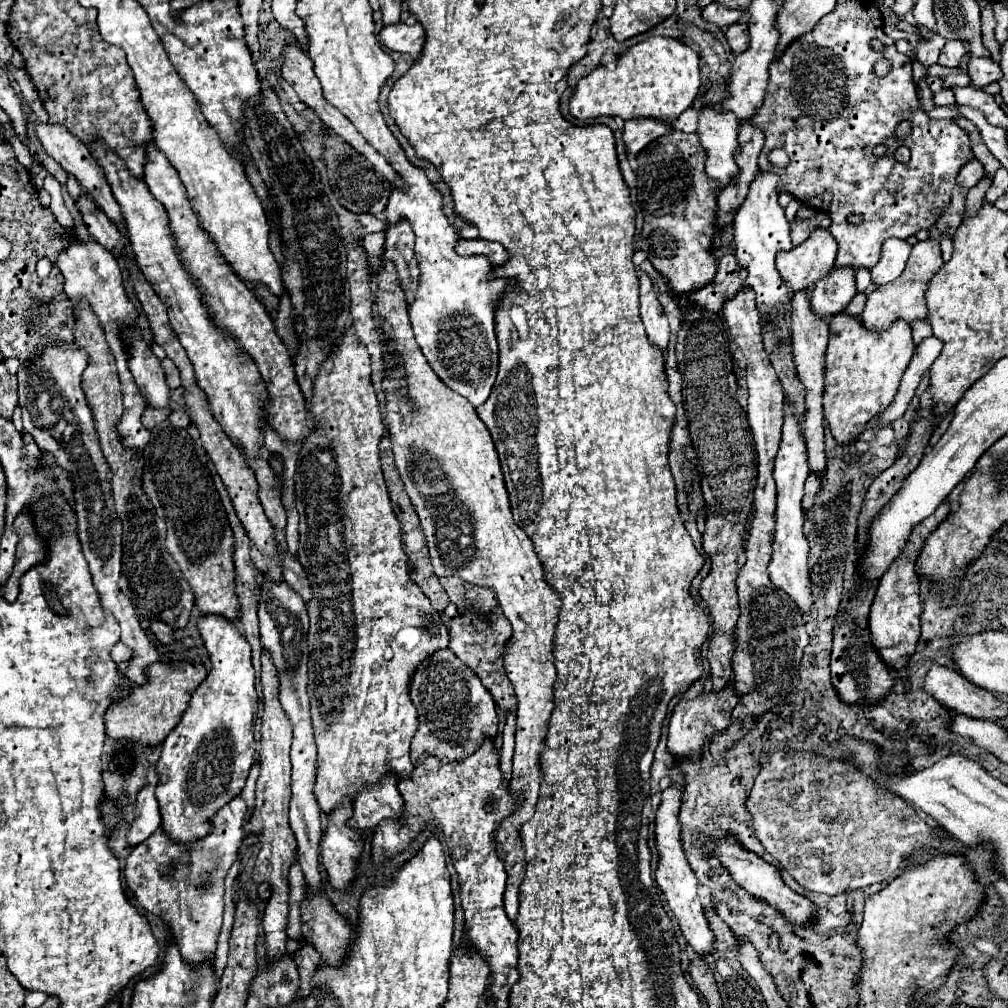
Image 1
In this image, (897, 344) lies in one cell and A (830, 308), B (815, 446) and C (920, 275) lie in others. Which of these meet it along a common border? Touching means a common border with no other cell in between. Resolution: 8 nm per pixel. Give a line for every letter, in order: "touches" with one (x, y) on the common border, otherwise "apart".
A: touches (837, 315)
B: touches (824, 373)
C: touches (882, 330)

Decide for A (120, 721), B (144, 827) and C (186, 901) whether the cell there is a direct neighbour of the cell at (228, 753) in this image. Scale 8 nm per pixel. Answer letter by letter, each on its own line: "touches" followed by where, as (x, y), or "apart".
A: touches (186, 708)
B: touches (156, 796)
C: touches (208, 830)

